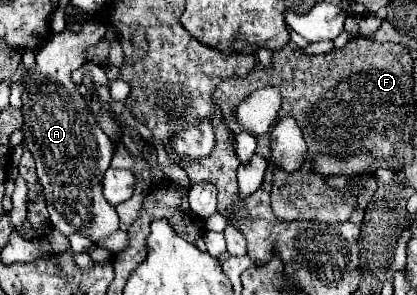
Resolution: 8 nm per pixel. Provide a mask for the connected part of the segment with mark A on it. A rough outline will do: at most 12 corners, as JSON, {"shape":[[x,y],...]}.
{"shape":[[86,22],[22,76],[24,146],[52,229],[118,230],[114,142],[70,80],[106,34]]}

